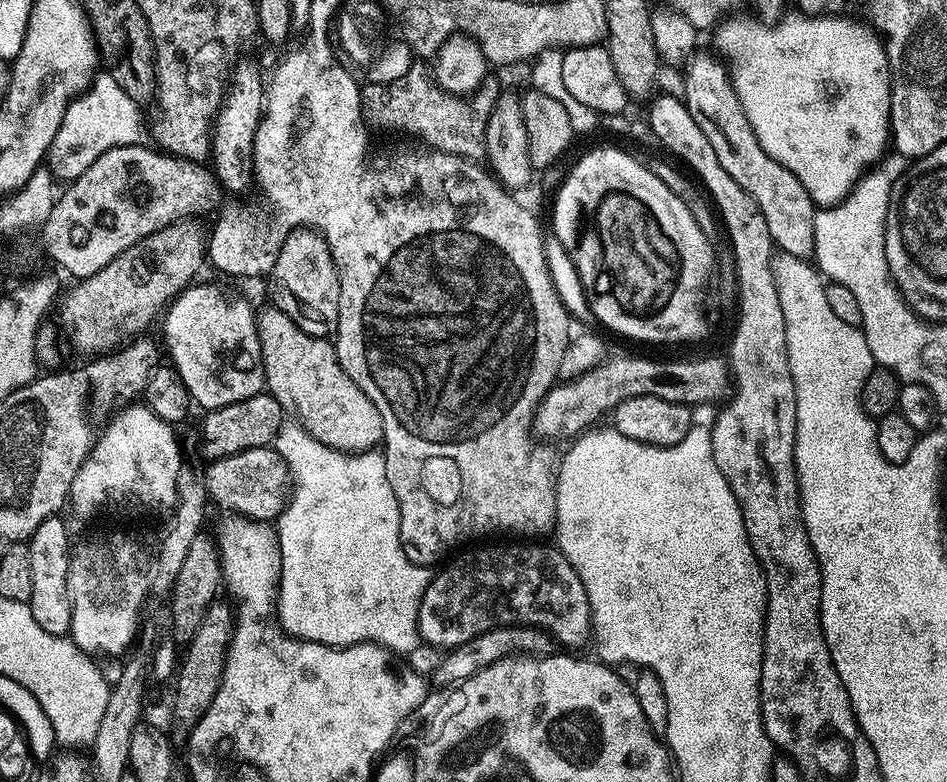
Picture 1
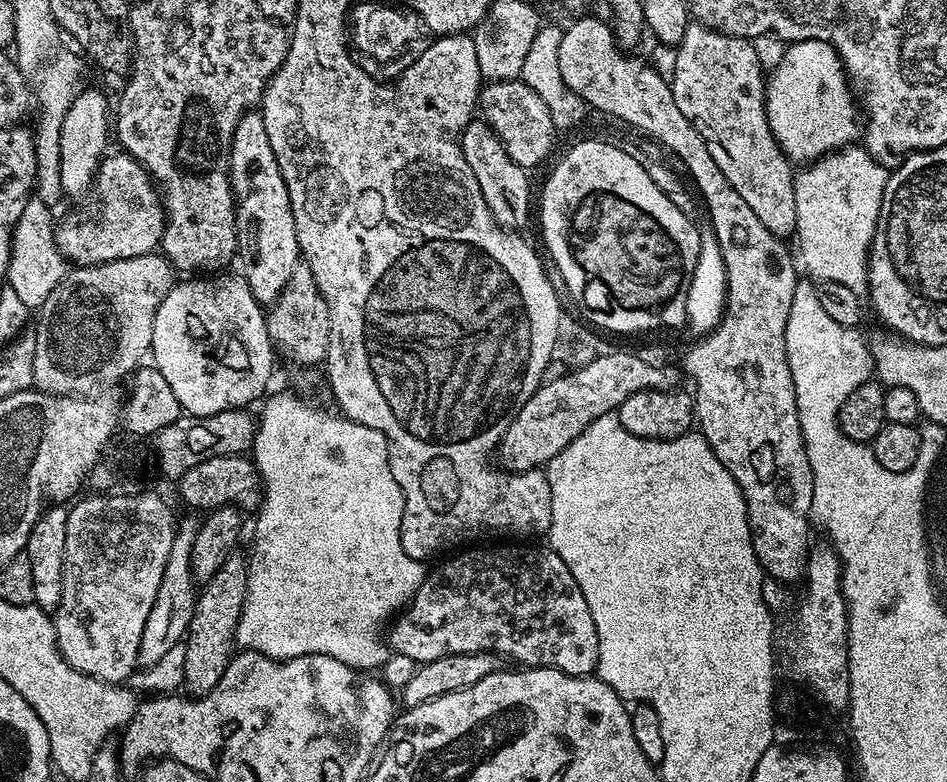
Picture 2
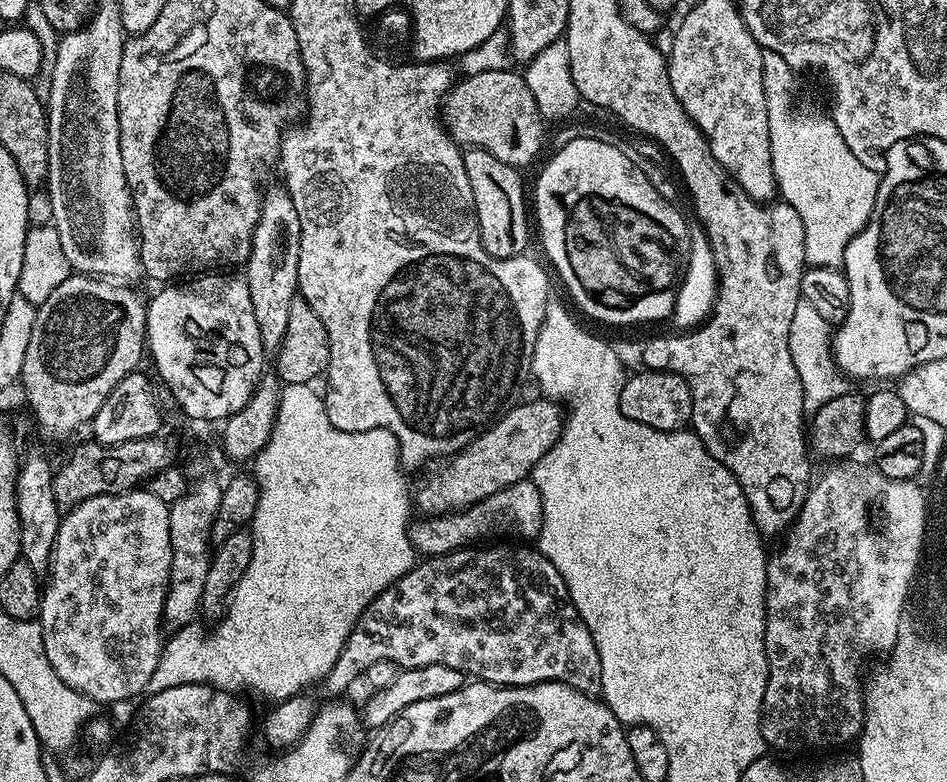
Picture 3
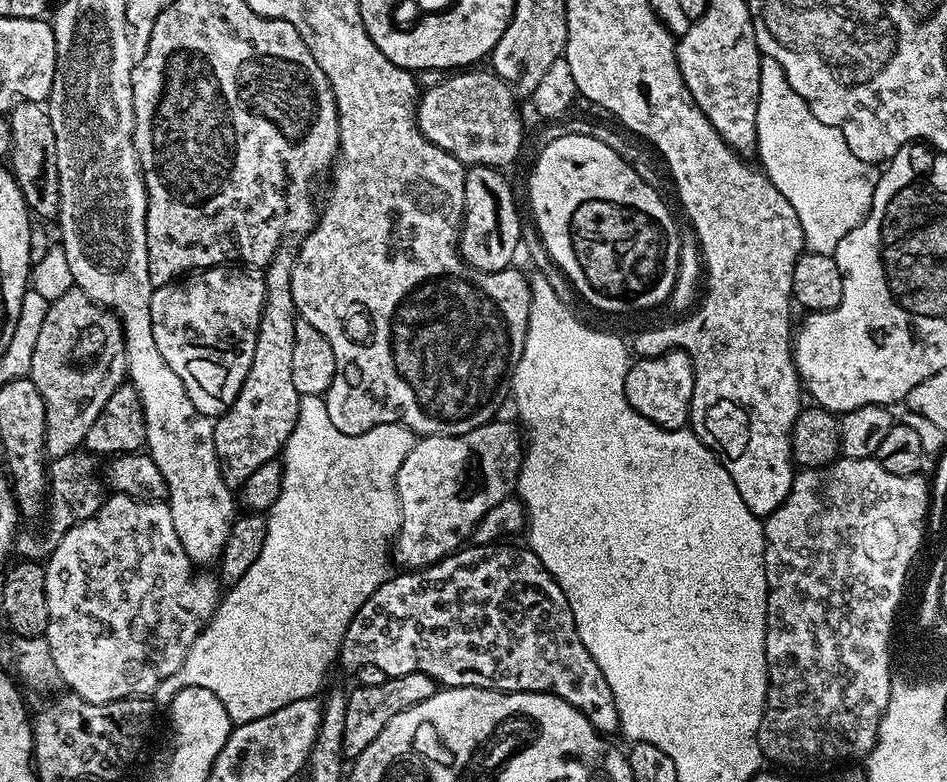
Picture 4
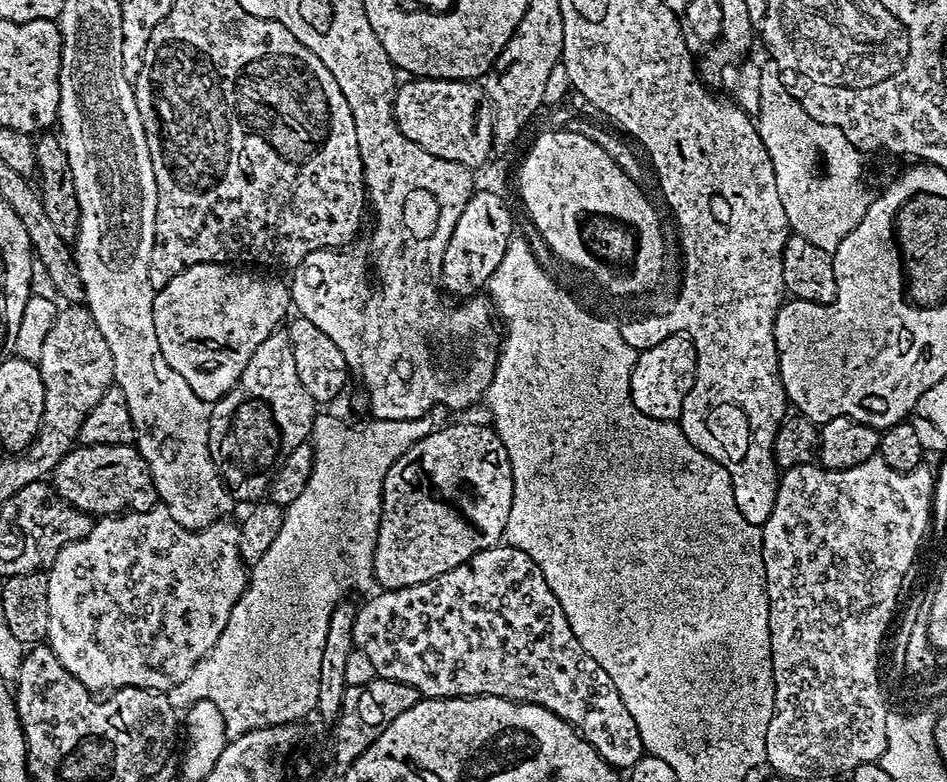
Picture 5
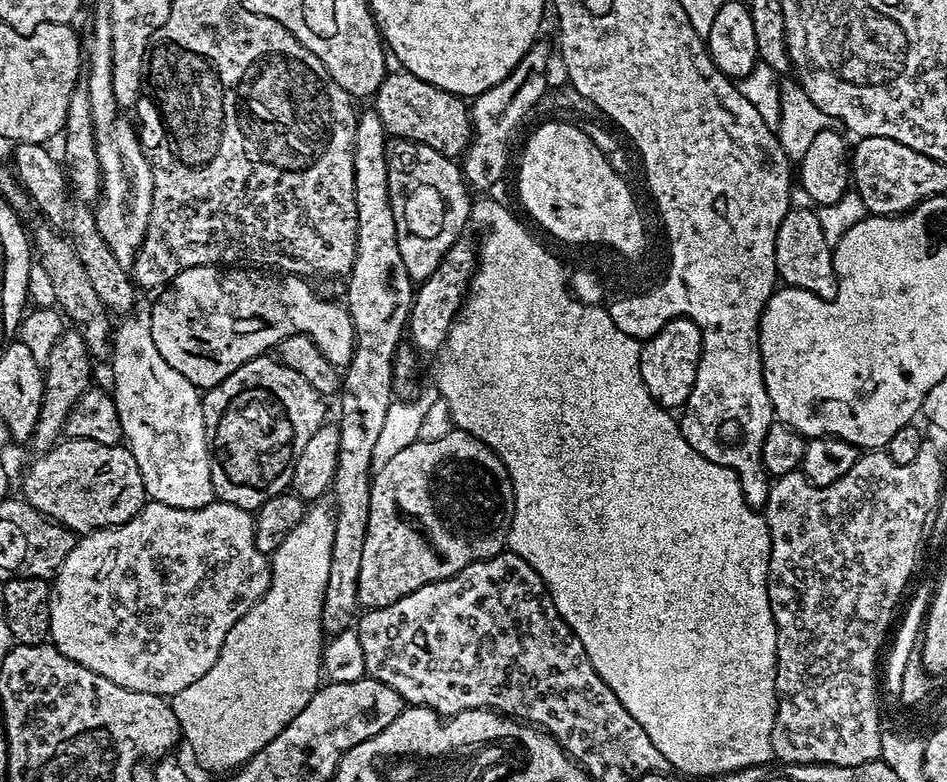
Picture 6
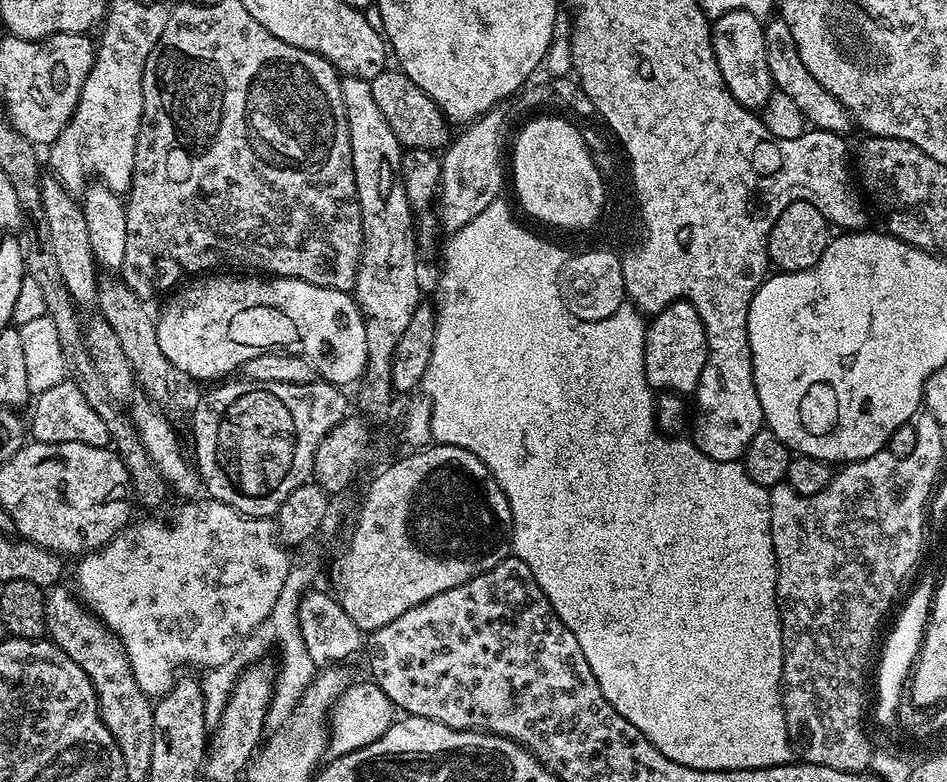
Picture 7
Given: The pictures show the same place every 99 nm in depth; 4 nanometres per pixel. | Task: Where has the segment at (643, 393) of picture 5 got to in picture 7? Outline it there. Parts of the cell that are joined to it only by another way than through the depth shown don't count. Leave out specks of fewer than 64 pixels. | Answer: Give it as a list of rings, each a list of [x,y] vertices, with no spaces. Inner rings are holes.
[[[675,300],[647,321],[644,333],[644,369],[653,389],[677,394],[695,393],[702,366],[706,366],[708,343],[698,310],[687,300]]]

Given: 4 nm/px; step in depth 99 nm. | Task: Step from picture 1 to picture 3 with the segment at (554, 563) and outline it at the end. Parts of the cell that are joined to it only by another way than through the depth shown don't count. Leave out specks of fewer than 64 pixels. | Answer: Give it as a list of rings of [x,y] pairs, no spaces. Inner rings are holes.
[[[465,546],[457,548],[455,552],[447,552],[445,556],[430,556],[421,559],[419,563],[409,570],[400,581],[378,594],[370,606],[358,618],[350,638],[346,640],[346,646],[342,654],[338,656],[338,662],[325,676],[322,687],[326,693],[336,696],[346,691],[350,684],[376,662],[390,662],[397,669],[417,668],[418,666],[430,666],[441,664],[442,666],[454,666],[454,670],[467,674],[472,678],[479,678],[485,684],[499,684],[502,688],[521,688],[531,684],[545,684],[547,680],[559,680],[560,683],[570,686],[579,692],[596,694],[602,686],[602,662],[598,658],[598,646],[568,593],[566,582],[558,570],[554,570],[554,562],[550,562],[539,550],[532,546],[512,546],[516,548],[488,548],[492,546]]]

